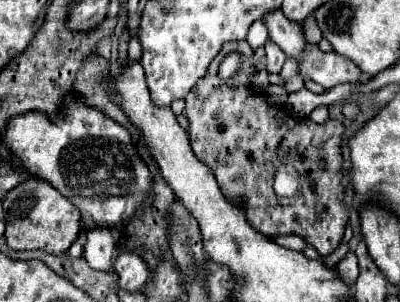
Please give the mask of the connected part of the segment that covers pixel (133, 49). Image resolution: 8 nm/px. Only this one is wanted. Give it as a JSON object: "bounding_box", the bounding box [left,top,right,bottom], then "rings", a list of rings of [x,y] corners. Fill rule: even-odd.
{"bounding_box":[128,32,142,60],"rings":[[[128,32],[128,58],[140,60],[140,54],[142,54],[142,46],[140,46],[138,38],[132,32]]]}

